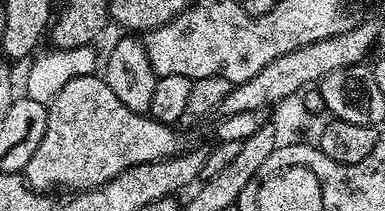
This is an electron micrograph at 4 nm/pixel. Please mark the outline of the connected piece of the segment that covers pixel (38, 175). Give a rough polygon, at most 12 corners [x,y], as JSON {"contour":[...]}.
{"contour":[[95,73],[47,107],[22,172],[34,190],[93,190],[181,149]]}

